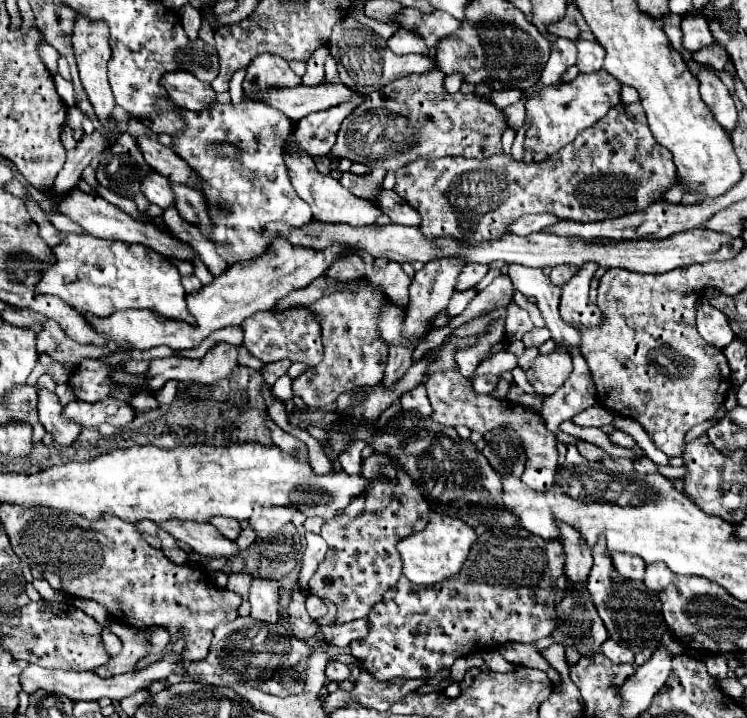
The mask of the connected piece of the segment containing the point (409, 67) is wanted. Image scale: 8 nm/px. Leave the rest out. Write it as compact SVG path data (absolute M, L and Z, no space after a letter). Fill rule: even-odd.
M351 15L343 17L339 21L339 25L335 25L331 41L329 41L329 51L333 53L335 61L337 61L337 69L339 69L339 77L341 83L347 85L349 89L357 91L357 93L373 93L379 91L381 87L389 85L391 81L411 75L411 73L427 73L431 69L435 69L435 59L427 57L427 55L395 55L391 53L387 41L383 37L379 37L371 27L359 23L357 19L353 19Z

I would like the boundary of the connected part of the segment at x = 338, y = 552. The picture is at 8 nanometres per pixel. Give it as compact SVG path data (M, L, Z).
M371 455L363 461L363 477L371 481L365 495L353 499L351 505L335 519L323 523L321 537L327 541L329 551L311 577L309 587L313 595L325 597L337 605L337 625L369 615L373 605L379 603L387 589L391 589L391 585L395 585L395 581L401 577L403 567L399 561L397 543L403 537L421 531L429 521L431 509L427 501L401 467L397 469L397 481L377 477L379 463L383 461L389 461L389 457Z

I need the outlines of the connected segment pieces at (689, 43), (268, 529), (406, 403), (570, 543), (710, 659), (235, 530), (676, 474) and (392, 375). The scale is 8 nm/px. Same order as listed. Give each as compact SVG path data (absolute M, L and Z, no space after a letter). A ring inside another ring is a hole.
M693 11L685 13L683 19L681 19L681 31L683 31L683 47L691 53L711 45L715 39L711 37L711 31L707 29L709 27L709 21L697 13L693 15Z
M283 506L263 508L261 511L260 515L249 519L249 527L260 539L269 539L275 531L282 529L293 518L292 511Z
M419 385L419 387L415 387L415 389L411 389L409 393L405 393L403 397L401 397L401 409L405 409L405 411L411 411L411 409L417 409L419 413L423 413L425 417L431 417L431 403L429 403L429 399L427 399L427 395L425 395L425 387L423 385Z
M559 523L559 537L563 537L563 553L565 553L565 575L571 581L587 581L589 569L593 565L591 549L587 549L587 541L579 537L577 529L571 529L567 523Z
M707 655L705 657L705 667L707 667L707 671L709 671L709 675L713 675L715 679L725 679L727 677L727 671L729 671L729 667L727 667L727 661L725 661L725 657L721 657L721 655Z
M211 517L211 525L215 525L219 529L219 533L223 533L223 537L227 539L235 539L239 535L239 521L229 519L229 517Z
M671 465L657 467L657 471L659 471L663 477L667 477L667 479L679 479L679 477L683 477L683 475L687 473L685 467L671 467Z
M389 345L389 359L387 359L387 367L385 367L383 385L389 387L399 377L403 377L403 373L407 371L407 367L413 363L411 357L413 357L411 345Z

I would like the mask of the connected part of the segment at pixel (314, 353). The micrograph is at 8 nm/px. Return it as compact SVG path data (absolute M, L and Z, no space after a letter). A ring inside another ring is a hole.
M287 309L283 313L257 313L243 321L245 333L245 347L263 363L273 363L279 359L301 361L305 365L317 365L323 359L323 345L321 345L321 327L311 313L305 309Z

